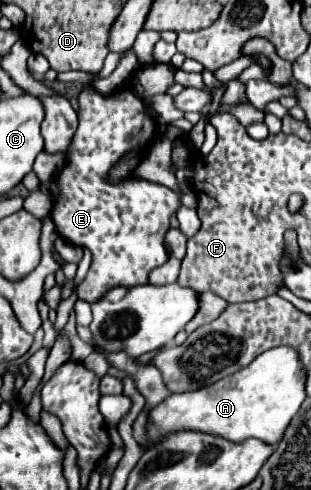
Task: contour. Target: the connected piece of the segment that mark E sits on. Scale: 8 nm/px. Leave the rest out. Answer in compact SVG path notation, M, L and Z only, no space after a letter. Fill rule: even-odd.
M87 86L79 94L79 128L69 146L69 160L57 178L61 194L51 210L59 234L75 246L89 248L93 254L87 278L77 288L79 300L91 304L99 302L103 292L111 288L139 286L147 282L153 268L169 258L163 238L169 230L169 218L179 208L181 194L137 178L129 178L121 186L107 184L111 166L125 152L149 144L155 128L155 118L131 90L103 96Z

